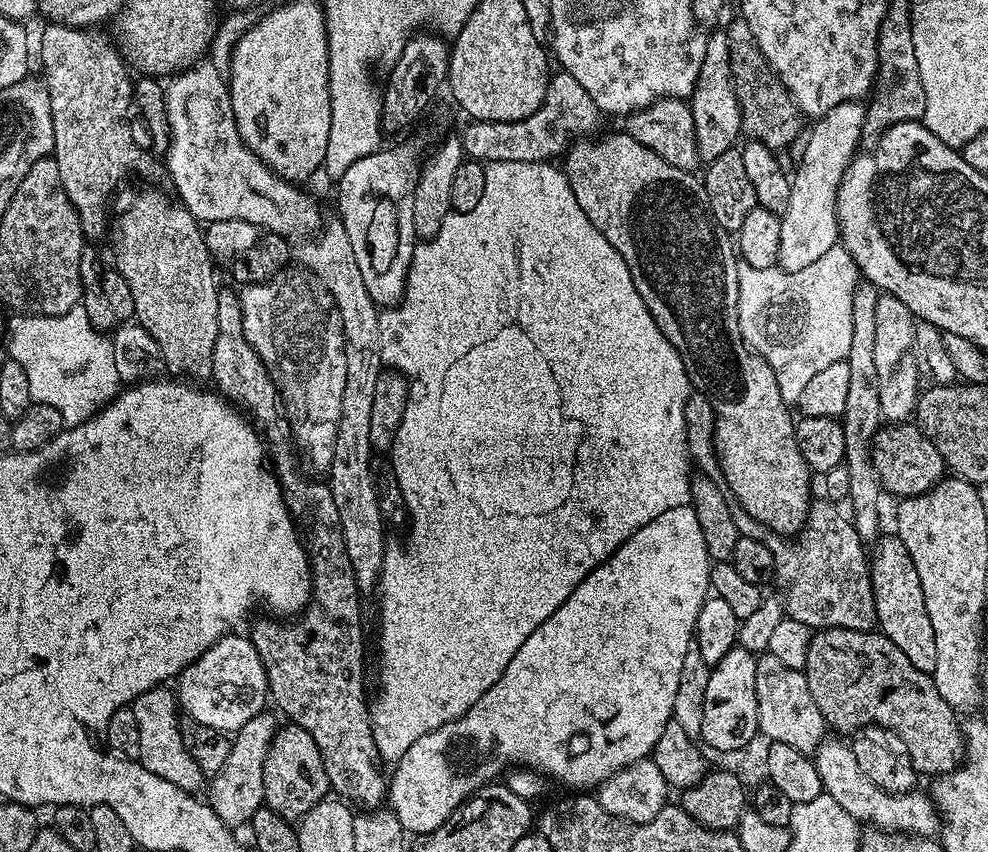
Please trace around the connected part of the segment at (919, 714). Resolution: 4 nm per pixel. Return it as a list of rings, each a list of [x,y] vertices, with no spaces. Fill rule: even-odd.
[[[819,629],[810,642],[803,673],[825,725],[836,731],[833,733],[856,734],[867,729],[867,724],[877,724],[901,740],[917,773],[925,772],[928,778],[950,772],[963,761],[964,734],[957,713],[938,694],[931,675],[913,666],[883,632]]]

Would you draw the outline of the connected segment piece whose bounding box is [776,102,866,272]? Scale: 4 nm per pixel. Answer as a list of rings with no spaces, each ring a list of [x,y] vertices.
[[[853,102],[851,104],[839,104],[834,106],[834,110],[830,110],[825,114],[825,116],[819,117],[815,121],[816,124],[812,128],[812,133],[808,136],[808,141],[804,144],[804,153],[800,156],[800,165],[796,168],[796,173],[793,171],[791,173],[790,179],[792,182],[792,189],[790,190],[790,206],[786,206],[786,210],[780,216],[780,225],[782,226],[782,242],[778,242],[778,258],[776,259],[777,265],[779,267],[786,269],[787,272],[793,272],[794,270],[803,270],[805,266],[810,266],[810,262],[818,262],[818,258],[822,258],[822,254],[826,254],[826,250],[837,247],[838,241],[840,239],[840,227],[836,221],[836,191],[838,186],[842,182],[844,177],[844,171],[848,169],[848,162],[857,153],[858,147],[861,143],[860,131],[864,125],[864,113],[866,111],[865,105],[860,102]]]

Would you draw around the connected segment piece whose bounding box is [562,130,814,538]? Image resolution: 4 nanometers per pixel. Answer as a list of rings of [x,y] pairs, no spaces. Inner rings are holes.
[[[620,130],[620,132],[610,133],[609,136],[599,136],[578,140],[564,153],[562,171],[564,177],[570,182],[570,190],[574,194],[574,198],[578,198],[578,206],[586,214],[589,222],[603,234],[606,242],[610,242],[610,246],[614,246],[614,250],[618,250],[618,254],[622,254],[622,258],[630,270],[630,278],[634,278],[634,286],[638,290],[638,294],[642,294],[642,302],[646,302],[646,310],[650,310],[658,330],[662,330],[662,334],[670,342],[670,346],[674,346],[674,350],[678,350],[684,363],[684,369],[688,371],[691,387],[695,391],[704,393],[712,404],[715,416],[712,443],[716,450],[717,462],[724,475],[723,483],[726,485],[731,499],[735,501],[738,508],[738,503],[740,503],[739,511],[743,515],[756,519],[778,535],[787,538],[795,537],[808,523],[808,511],[814,499],[814,493],[812,493],[814,473],[809,468],[806,458],[802,458],[802,450],[798,450],[794,416],[788,413],[791,411],[778,390],[774,370],[757,352],[753,352],[744,343],[740,333],[738,326],[738,252],[734,247],[733,237],[724,232],[722,226],[718,226],[718,222],[710,210],[710,202],[706,198],[704,181],[696,172],[678,170],[678,166],[670,166],[670,162],[666,162],[666,158],[658,158],[658,154],[654,154],[654,150],[646,150],[646,146],[642,146],[642,142],[638,142],[628,135],[627,131]]]

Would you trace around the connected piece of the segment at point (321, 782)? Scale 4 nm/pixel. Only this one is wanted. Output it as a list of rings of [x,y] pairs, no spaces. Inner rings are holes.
[[[291,722],[277,727],[270,750],[266,754],[266,766],[262,770],[264,803],[282,819],[299,822],[320,800],[329,795],[328,775],[322,762],[322,754],[310,734],[302,726]]]

